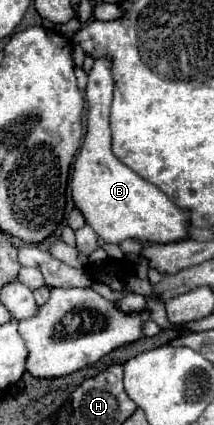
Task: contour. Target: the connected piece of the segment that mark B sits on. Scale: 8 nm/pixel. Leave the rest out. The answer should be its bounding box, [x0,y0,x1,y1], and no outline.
[71,58,191,244]

